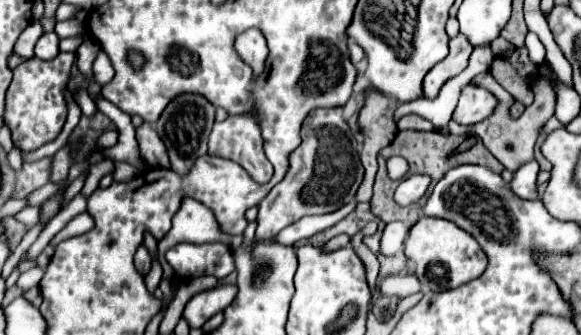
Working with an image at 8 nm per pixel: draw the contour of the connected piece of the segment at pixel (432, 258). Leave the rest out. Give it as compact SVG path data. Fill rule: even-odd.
M422 216L410 228L410 236L404 252L414 262L416 276L422 282L424 290L432 290L432 292L444 292L450 288L458 288L466 282L472 282L480 278L488 266L488 258L484 250L478 246L478 242L456 224L440 218Z

